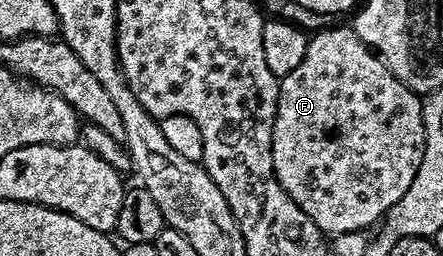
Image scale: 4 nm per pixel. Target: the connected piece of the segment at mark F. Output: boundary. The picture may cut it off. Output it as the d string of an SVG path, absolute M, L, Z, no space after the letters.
M339 26L336 30L324 28L310 35L307 47L305 48L305 60L293 68L279 84L279 103L275 113L275 123L273 124L273 168L281 188L294 202L317 224L317 228L322 230L324 235L334 236L337 234L348 234L354 230L360 232L366 231L366 226L373 222L378 223L390 211L392 206L397 204L409 192L413 180L423 163L425 148L427 147L427 133L425 132L425 120L423 119L424 99L409 89L397 76L393 76L391 69L386 66L383 59L375 53L371 47L366 46L358 36L355 35L354 29Z

